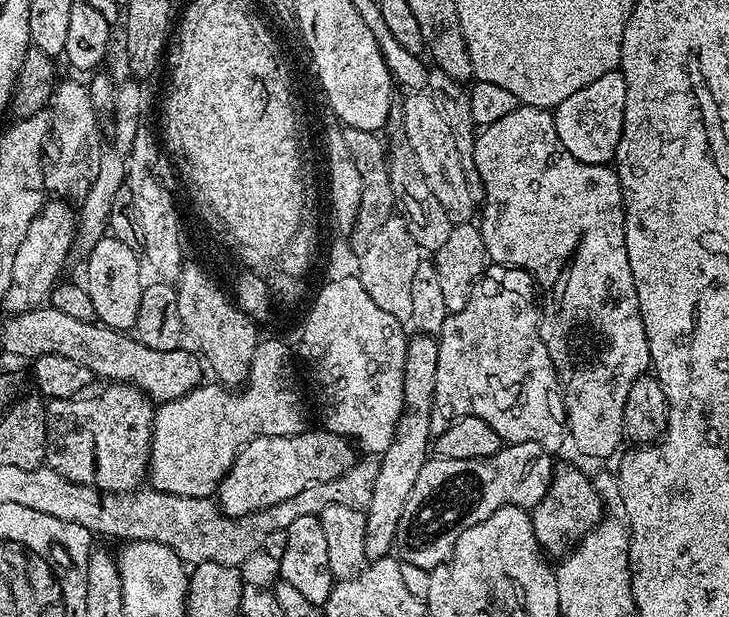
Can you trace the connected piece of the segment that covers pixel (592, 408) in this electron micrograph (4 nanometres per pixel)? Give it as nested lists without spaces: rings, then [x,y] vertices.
[[[517,106],[506,118],[498,118],[498,122],[479,129],[474,165],[483,184],[478,227],[489,261],[524,268],[538,285],[542,293],[540,337],[564,390],[570,444],[584,456],[604,460],[619,450],[620,443],[625,443],[626,394],[630,394],[630,386],[637,378],[649,371],[652,362],[634,274],[630,274],[630,258],[626,258],[620,180],[609,165],[578,162],[562,146],[553,113],[527,106]]]

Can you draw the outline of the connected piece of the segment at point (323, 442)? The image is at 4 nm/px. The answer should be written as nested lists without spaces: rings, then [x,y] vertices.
[[[305,430],[293,436],[259,436],[244,445],[234,458],[218,489],[221,512],[226,516],[249,516],[251,512],[261,512],[262,509],[274,506],[286,498],[294,498],[294,494],[306,490],[306,486],[318,482],[330,482],[330,478],[338,478],[338,474],[350,470],[358,460],[353,441],[327,430],[319,431]]]

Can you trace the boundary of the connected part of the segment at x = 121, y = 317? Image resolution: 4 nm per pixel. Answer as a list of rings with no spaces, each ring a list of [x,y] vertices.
[[[111,234],[98,241],[91,252],[87,253],[88,280],[86,287],[94,302],[96,320],[106,328],[117,330],[135,329],[138,318],[138,302],[142,302],[145,281],[140,280],[142,260],[137,249],[118,242]]]

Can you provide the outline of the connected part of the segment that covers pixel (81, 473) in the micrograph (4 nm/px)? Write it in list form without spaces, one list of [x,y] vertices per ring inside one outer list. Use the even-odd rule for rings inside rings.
[[[108,382],[103,387],[101,392],[81,394],[71,400],[47,401],[44,458],[47,467],[70,482],[91,484],[101,492],[134,492],[145,483],[150,472],[154,404],[147,394],[131,383]]]

